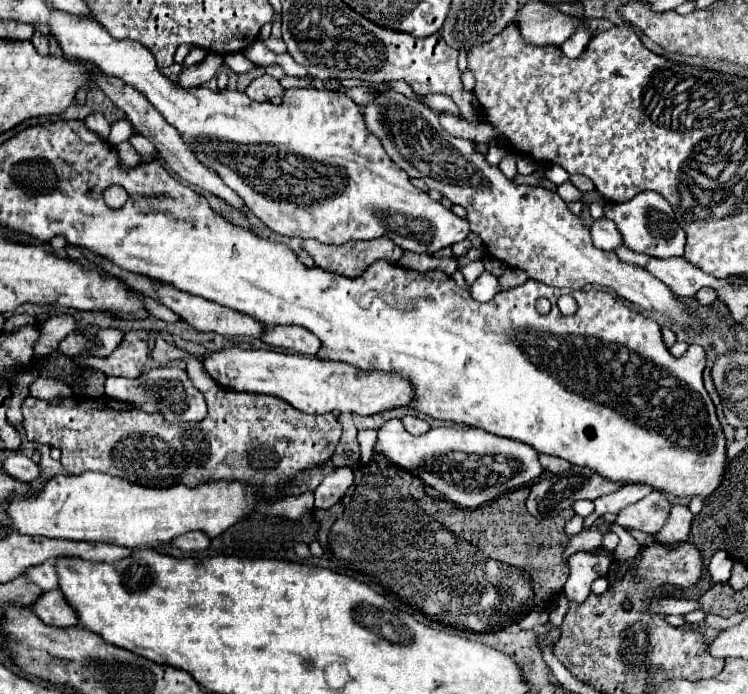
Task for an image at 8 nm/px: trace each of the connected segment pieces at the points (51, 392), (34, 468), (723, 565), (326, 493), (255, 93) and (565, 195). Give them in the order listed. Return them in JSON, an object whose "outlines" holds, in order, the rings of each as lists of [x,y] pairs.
{"outlines":[[[[38,376],[38,380],[34,384],[30,384],[28,388],[28,396],[32,398],[46,398],[46,400],[54,400],[54,398],[64,398],[64,396],[72,396],[72,390],[54,380],[54,378],[46,378],[46,376]]],[[[12,452],[8,456],[8,460],[4,462],[4,472],[20,482],[32,482],[34,478],[38,478],[42,474],[42,468],[32,458],[28,458],[20,452]]],[[[716,552],[708,564],[708,572],[712,582],[728,582],[730,580],[730,572],[732,572],[732,558],[726,552]]],[[[342,466],[342,468],[334,468],[324,480],[322,484],[314,490],[316,508],[332,508],[338,500],[344,498],[346,490],[352,486],[354,476],[352,476],[352,468]]],[[[264,74],[250,82],[250,86],[246,88],[246,94],[256,102],[266,102],[266,100],[272,100],[274,96],[282,96],[284,88],[280,86],[280,82],[276,78]]],[[[564,182],[562,186],[558,186],[558,194],[564,202],[574,202],[574,200],[582,198],[582,192],[572,182]]]]}

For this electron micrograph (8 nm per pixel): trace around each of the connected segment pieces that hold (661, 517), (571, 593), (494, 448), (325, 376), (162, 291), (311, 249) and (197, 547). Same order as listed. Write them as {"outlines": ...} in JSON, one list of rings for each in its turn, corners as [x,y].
{"outlines":[[[[654,490],[634,506],[620,510],[616,514],[616,524],[622,528],[636,528],[648,534],[656,534],[664,526],[668,512],[670,512],[670,504],[666,496]]],[[[576,552],[568,558],[568,582],[564,592],[568,600],[584,602],[592,592],[592,582],[600,576],[608,574],[612,558],[608,554],[592,554],[592,552]]],[[[388,420],[378,430],[374,454],[384,456],[392,466],[422,478],[426,486],[436,488],[446,500],[462,508],[476,508],[510,490],[532,486],[544,472],[538,462],[538,450],[480,428],[430,428],[422,436],[412,436],[404,430],[400,420]]],[[[228,348],[208,354],[204,358],[204,368],[224,388],[238,392],[270,394],[286,400],[290,406],[306,414],[352,412],[360,416],[372,416],[384,410],[410,406],[414,398],[414,388],[410,380],[400,374],[364,372],[344,362],[318,360],[314,356],[284,354],[276,350]]],[[[158,284],[158,294],[164,306],[168,306],[172,312],[176,312],[184,322],[188,322],[194,330],[200,332],[216,332],[220,336],[252,336],[252,338],[262,338],[266,332],[266,326],[258,322],[256,318],[250,318],[246,314],[240,314],[236,310],[230,310],[226,306],[220,306],[216,302],[210,302],[200,296],[190,296],[186,292],[176,290],[174,286],[168,284]]],[[[382,236],[368,242],[346,242],[342,246],[322,244],[322,242],[302,242],[302,250],[306,250],[318,268],[326,272],[334,272],[348,278],[358,278],[368,266],[376,260],[398,262],[402,256],[402,248],[396,246],[390,238]]],[[[192,532],[192,534],[182,534],[172,540],[172,544],[184,552],[200,552],[206,550],[210,544],[210,538],[204,532]]]]}

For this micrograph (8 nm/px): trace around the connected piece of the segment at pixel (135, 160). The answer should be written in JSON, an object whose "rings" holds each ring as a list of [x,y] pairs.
{"rings":[[[122,142],[120,146],[118,146],[118,154],[120,154],[120,160],[122,160],[122,164],[124,166],[130,166],[130,164],[140,164],[140,154],[132,148],[132,144],[130,142]]]}

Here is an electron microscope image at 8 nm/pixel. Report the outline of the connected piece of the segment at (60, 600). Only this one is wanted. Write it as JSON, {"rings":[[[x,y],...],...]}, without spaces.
{"rings":[[[50,590],[46,592],[34,606],[32,610],[50,626],[76,626],[78,624],[78,614],[76,610],[66,602],[64,594],[60,590]]]}

